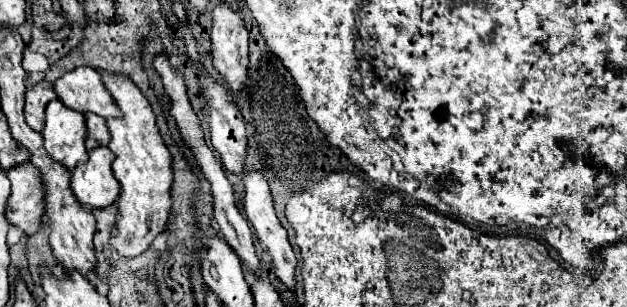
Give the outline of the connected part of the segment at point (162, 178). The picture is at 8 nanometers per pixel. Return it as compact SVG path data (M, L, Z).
M110 72L102 76L108 92L112 92L116 104L124 112L124 118L108 120L108 128L112 134L112 142L108 144L108 148L116 154L112 170L122 186L118 198L116 224L110 232L110 244L118 254L134 258L146 252L148 246L154 242L154 238L166 228L166 220L172 208L172 182L174 182L172 154L168 152L168 146L164 144L158 132L152 106L142 96L140 88L134 86L132 80L128 80L126 76Z

